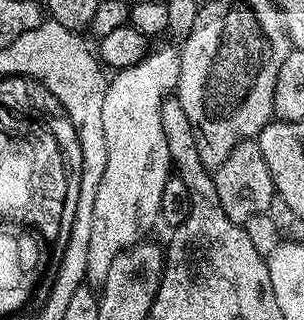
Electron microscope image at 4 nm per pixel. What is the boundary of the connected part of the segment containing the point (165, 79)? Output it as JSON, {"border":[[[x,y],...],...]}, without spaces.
{"border":[[[162,47],[159,51],[151,50],[141,61],[119,70],[114,76],[115,79],[109,80],[106,88],[106,96],[104,97],[104,141],[108,145],[108,165],[104,167],[104,181],[100,181],[100,189],[96,189],[96,210],[92,213],[92,237],[88,237],[88,269],[86,270],[86,278],[91,284],[102,285],[108,277],[108,271],[112,269],[112,263],[116,261],[116,257],[120,257],[120,253],[124,253],[132,245],[143,242],[147,238],[146,230],[159,222],[160,216],[163,214],[161,209],[161,198],[164,194],[164,185],[167,178],[172,175],[172,164],[170,162],[170,154],[168,153],[168,141],[164,137],[164,125],[160,123],[160,109],[162,102],[177,88],[178,78],[180,77],[182,56],[179,48]]]}

